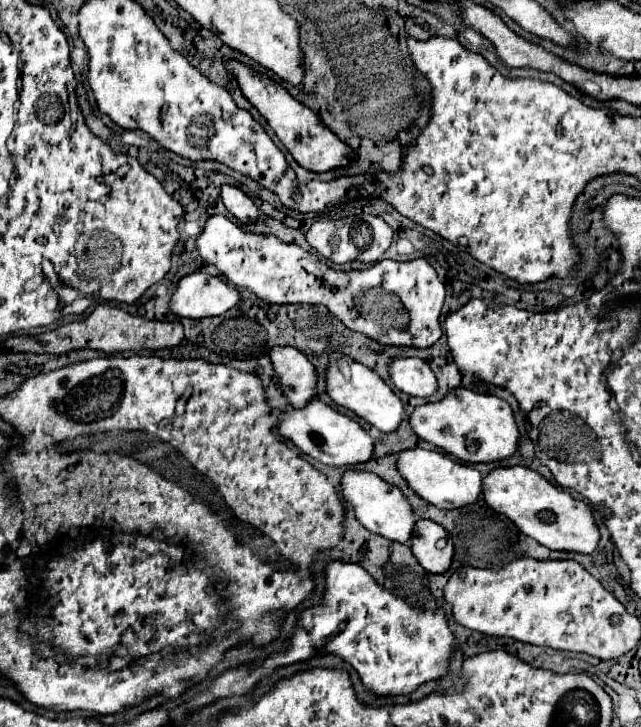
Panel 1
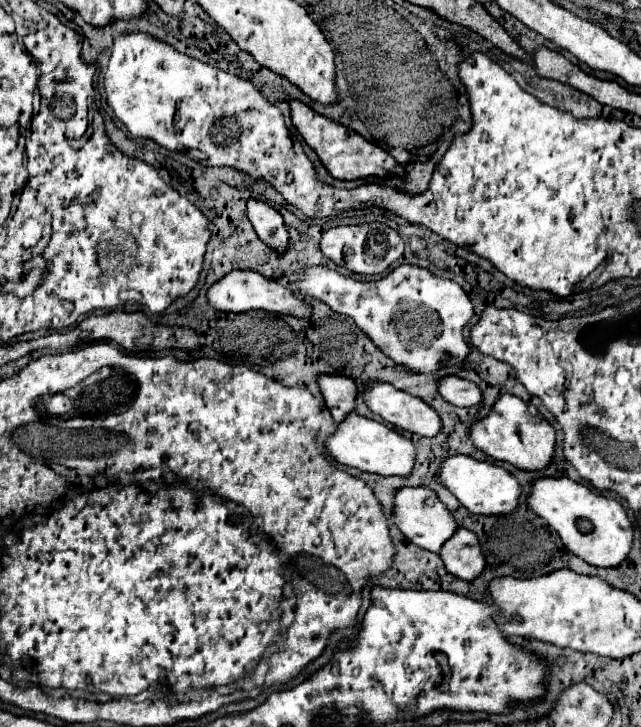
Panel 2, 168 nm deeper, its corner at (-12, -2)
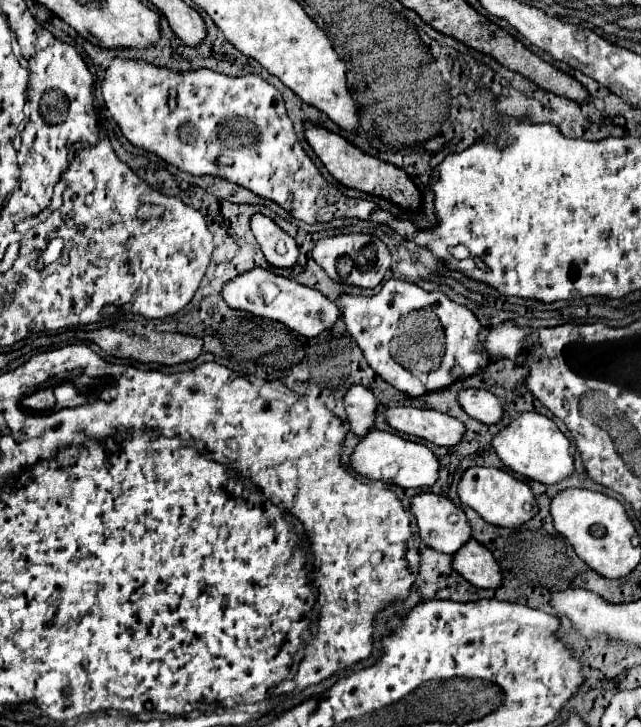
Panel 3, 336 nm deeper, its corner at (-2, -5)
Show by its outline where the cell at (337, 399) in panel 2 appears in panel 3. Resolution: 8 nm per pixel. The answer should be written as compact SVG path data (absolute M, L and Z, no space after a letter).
M352 385L346 395L342 397L342 403L346 407L346 417L350 423L350 431L358 437L366 435L374 427L374 411L376 411L376 399L370 389L362 385Z

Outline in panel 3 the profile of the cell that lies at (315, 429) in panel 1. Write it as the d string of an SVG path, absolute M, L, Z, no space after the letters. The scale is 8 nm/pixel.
M368 431L360 443L354 447L348 465L362 477L368 479L380 479L398 487L424 487L424 485L432 485L438 479L438 461L432 455L432 451L422 445L422 443L412 443L412 441L404 441L400 439L396 433L388 433L388 431Z

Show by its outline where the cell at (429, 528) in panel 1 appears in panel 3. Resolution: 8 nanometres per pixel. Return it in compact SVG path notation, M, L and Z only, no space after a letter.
M468 541L458 553L452 555L452 569L462 575L474 587L496 589L502 583L500 567L496 565L492 553L478 541Z

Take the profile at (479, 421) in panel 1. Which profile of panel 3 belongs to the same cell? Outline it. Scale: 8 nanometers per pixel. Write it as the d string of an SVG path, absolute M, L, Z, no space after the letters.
M528 411L514 417L504 429L500 429L492 437L492 449L496 451L500 461L514 473L544 485L558 483L574 471L574 459L570 453L568 437L554 425L554 421L540 413Z

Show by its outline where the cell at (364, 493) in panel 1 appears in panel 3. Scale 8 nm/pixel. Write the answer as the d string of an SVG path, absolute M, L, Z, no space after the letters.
M418 493L410 501L418 535L426 547L456 553L470 539L470 525L460 507L434 493Z

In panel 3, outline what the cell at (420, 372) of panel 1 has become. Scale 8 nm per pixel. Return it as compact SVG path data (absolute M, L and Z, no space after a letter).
M462 389L458 391L458 405L476 421L492 425L498 423L502 417L500 401L484 389Z

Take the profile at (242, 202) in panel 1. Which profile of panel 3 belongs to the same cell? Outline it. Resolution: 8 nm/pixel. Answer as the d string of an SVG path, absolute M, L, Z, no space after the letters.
M254 213L250 217L250 229L272 267L292 267L298 257L296 241L282 231L270 217Z

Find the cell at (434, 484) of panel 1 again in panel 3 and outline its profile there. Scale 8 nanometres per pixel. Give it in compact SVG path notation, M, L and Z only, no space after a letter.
M468 467L458 481L458 497L462 505L474 509L484 521L500 527L520 527L538 511L532 489L496 467Z

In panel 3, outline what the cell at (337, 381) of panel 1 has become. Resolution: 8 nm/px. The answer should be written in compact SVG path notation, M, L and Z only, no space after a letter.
M400 405L388 407L384 417L392 429L426 439L442 447L456 445L464 435L464 425L458 419L432 409L416 409Z

